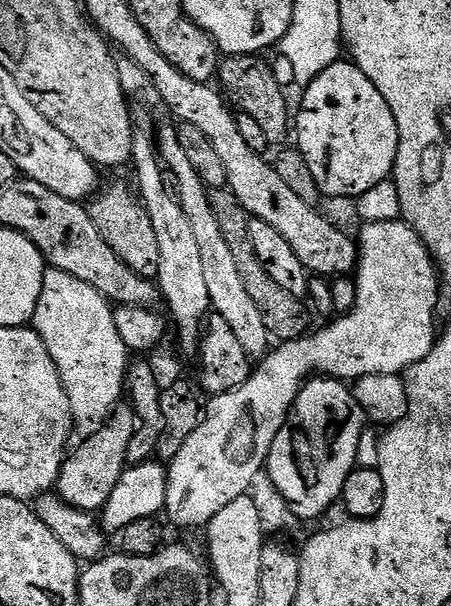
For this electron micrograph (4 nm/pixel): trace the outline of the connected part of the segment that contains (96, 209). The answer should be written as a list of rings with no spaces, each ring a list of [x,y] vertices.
[[[112,183],[108,188],[97,190],[94,198],[87,204],[94,225],[98,225],[98,233],[114,249],[134,273],[155,280],[158,273],[158,237],[154,234],[154,224],[150,221],[150,213],[144,208],[143,202],[131,186],[123,187],[120,183]]]

